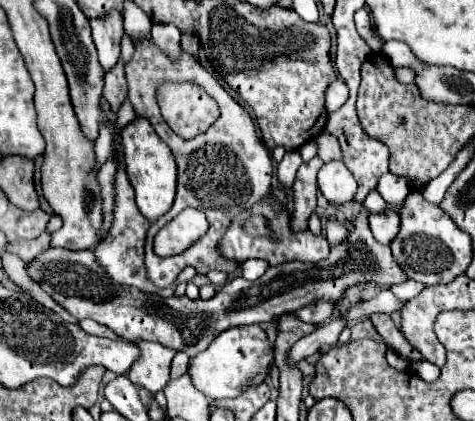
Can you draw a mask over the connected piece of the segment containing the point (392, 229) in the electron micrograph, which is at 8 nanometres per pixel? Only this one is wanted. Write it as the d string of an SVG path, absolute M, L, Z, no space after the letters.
M394 211L370 215L370 229L382 245L390 245L400 231L400 217Z

